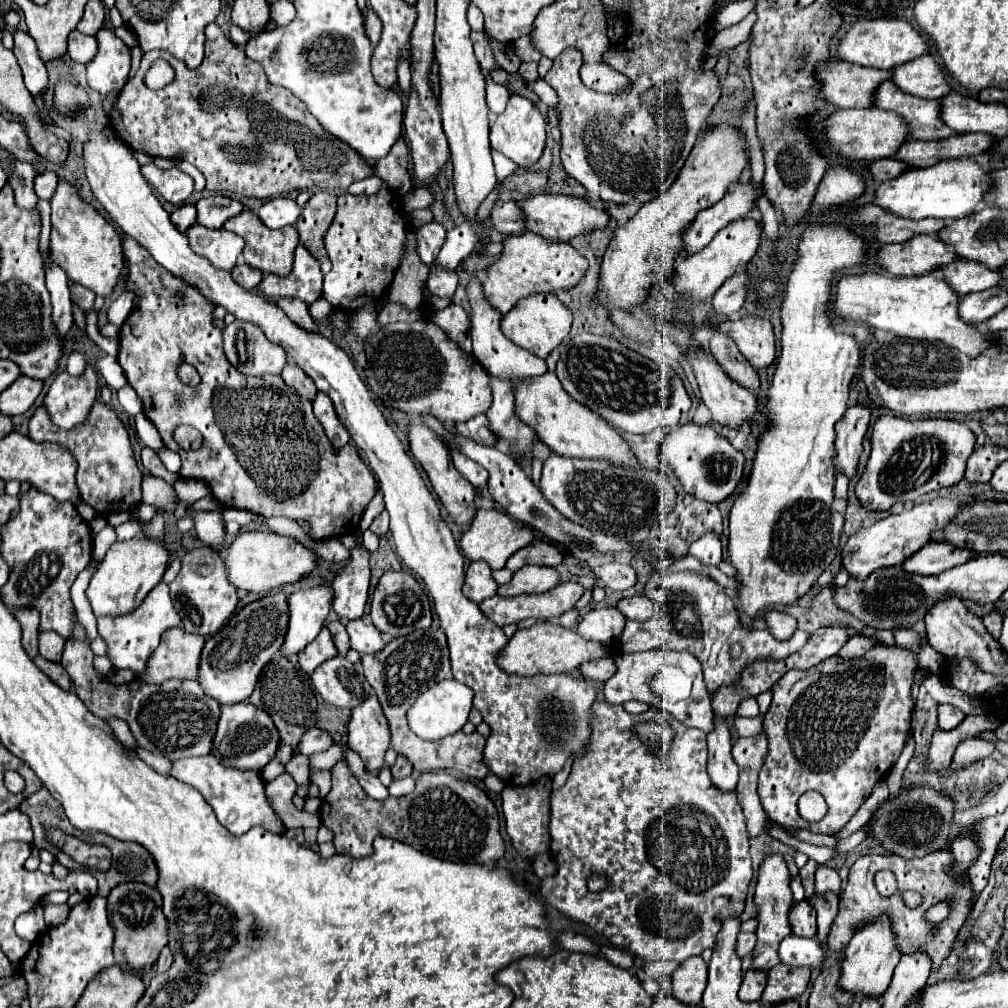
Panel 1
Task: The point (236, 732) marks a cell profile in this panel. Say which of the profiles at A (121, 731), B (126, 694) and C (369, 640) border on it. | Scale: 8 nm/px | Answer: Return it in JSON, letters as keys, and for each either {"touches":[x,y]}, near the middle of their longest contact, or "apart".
{"A":"apart","B":{"touches":[216,729]},"C":"apart"}

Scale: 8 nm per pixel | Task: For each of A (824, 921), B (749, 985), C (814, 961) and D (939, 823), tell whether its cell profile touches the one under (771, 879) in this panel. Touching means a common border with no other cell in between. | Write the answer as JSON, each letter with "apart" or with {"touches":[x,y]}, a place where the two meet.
{"A":"apart","B":{"touches":[759,969]},"C":{"touches":[779,945]},"D":"apart"}

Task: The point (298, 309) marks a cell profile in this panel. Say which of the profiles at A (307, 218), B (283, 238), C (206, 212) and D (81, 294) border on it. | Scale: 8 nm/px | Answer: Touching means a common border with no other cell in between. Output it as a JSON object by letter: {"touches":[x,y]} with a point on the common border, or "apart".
{"A":"apart","B":"apart","C":"apart","D":"apart"}

